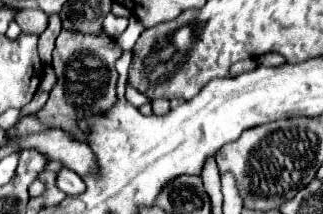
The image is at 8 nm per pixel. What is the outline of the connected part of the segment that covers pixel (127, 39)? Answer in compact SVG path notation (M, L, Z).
M131 16L127 30L115 40L117 46L119 46L123 52L131 51L133 46L135 46L135 42L137 42L137 38L139 38L139 34L141 34L141 30L143 30L143 24L139 22L139 18Z

